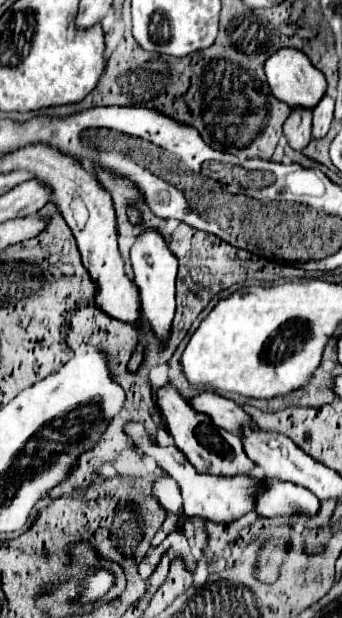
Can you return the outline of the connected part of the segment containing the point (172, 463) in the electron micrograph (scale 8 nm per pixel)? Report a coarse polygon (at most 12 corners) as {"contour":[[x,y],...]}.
{"contour":[[126,433],[178,483],[184,513],[232,523],[254,511],[258,477],[202,475],[176,445]]}

